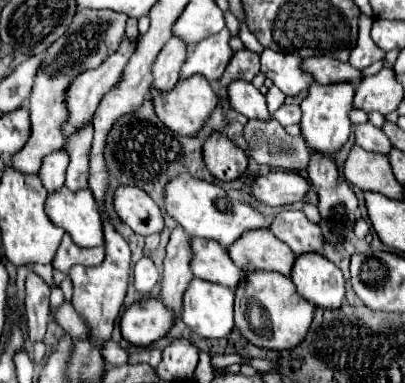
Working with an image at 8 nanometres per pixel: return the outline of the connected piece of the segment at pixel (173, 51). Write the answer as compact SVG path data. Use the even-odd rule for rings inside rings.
M173 36L153 64L153 88L165 92L177 84L177 74L181 72L181 62L185 62L185 54L189 54L189 46L185 46L181 38Z

